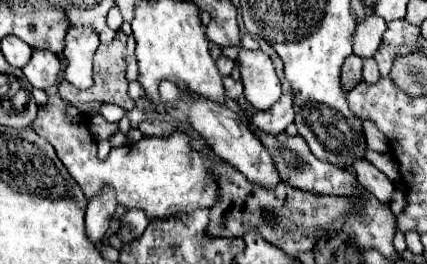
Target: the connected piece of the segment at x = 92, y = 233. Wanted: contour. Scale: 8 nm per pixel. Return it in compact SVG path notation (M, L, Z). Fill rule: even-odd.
M104 189L104 193L90 199L86 209L86 235L94 245L98 245L100 239L104 239L104 235L108 233L114 209L116 199L112 189Z

